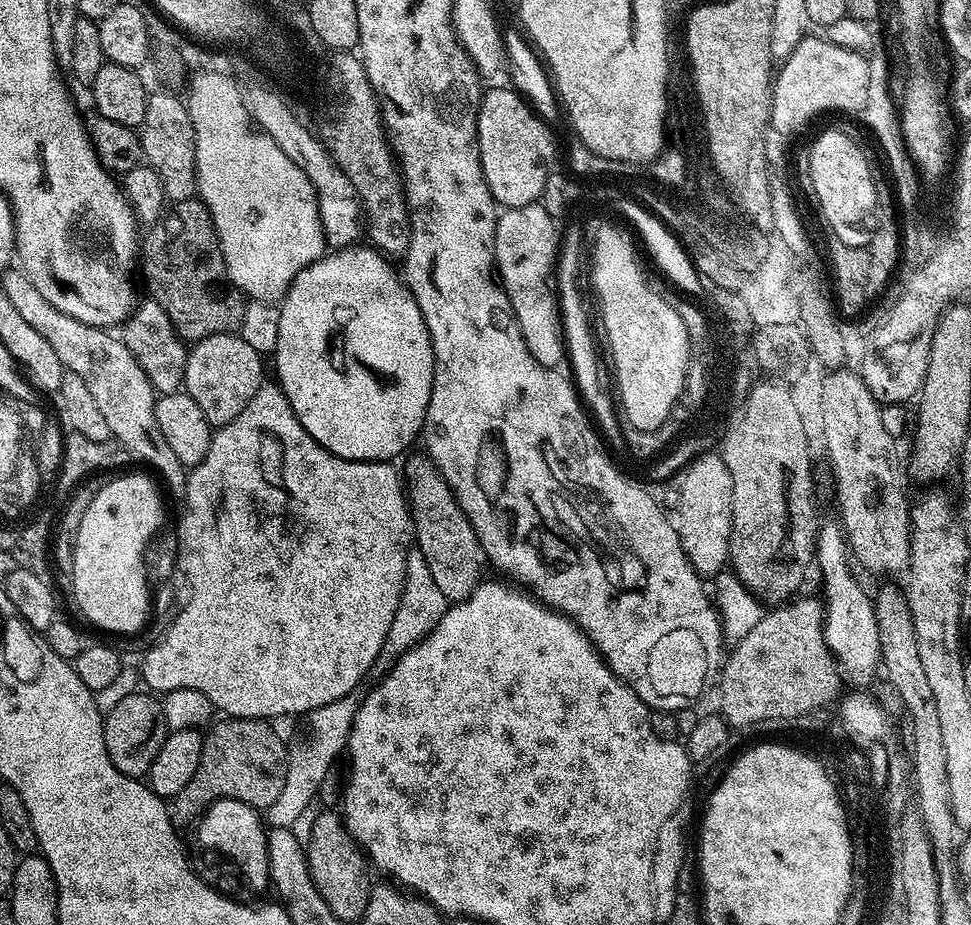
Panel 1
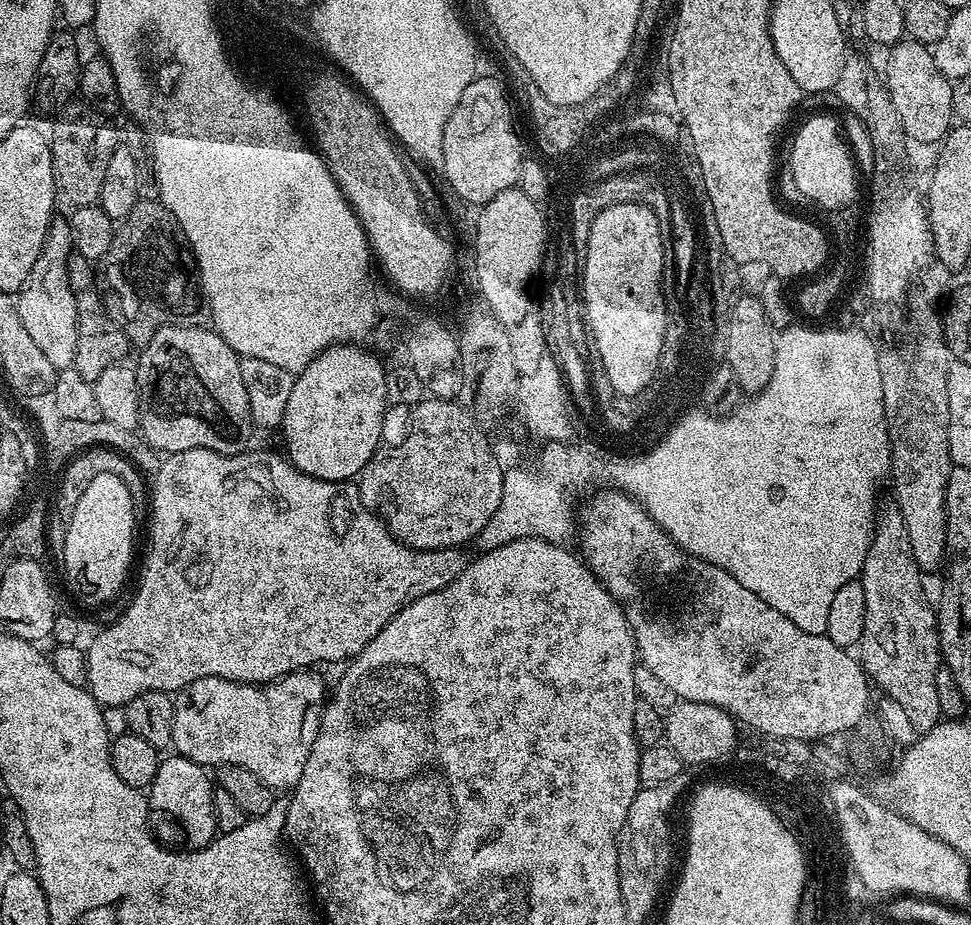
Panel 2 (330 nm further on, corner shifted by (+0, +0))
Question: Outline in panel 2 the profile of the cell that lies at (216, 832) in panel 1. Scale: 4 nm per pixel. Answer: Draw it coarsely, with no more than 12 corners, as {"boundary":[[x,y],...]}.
{"boundary":[[161,759],[148,807],[184,831],[185,849],[218,836],[205,765]]}

